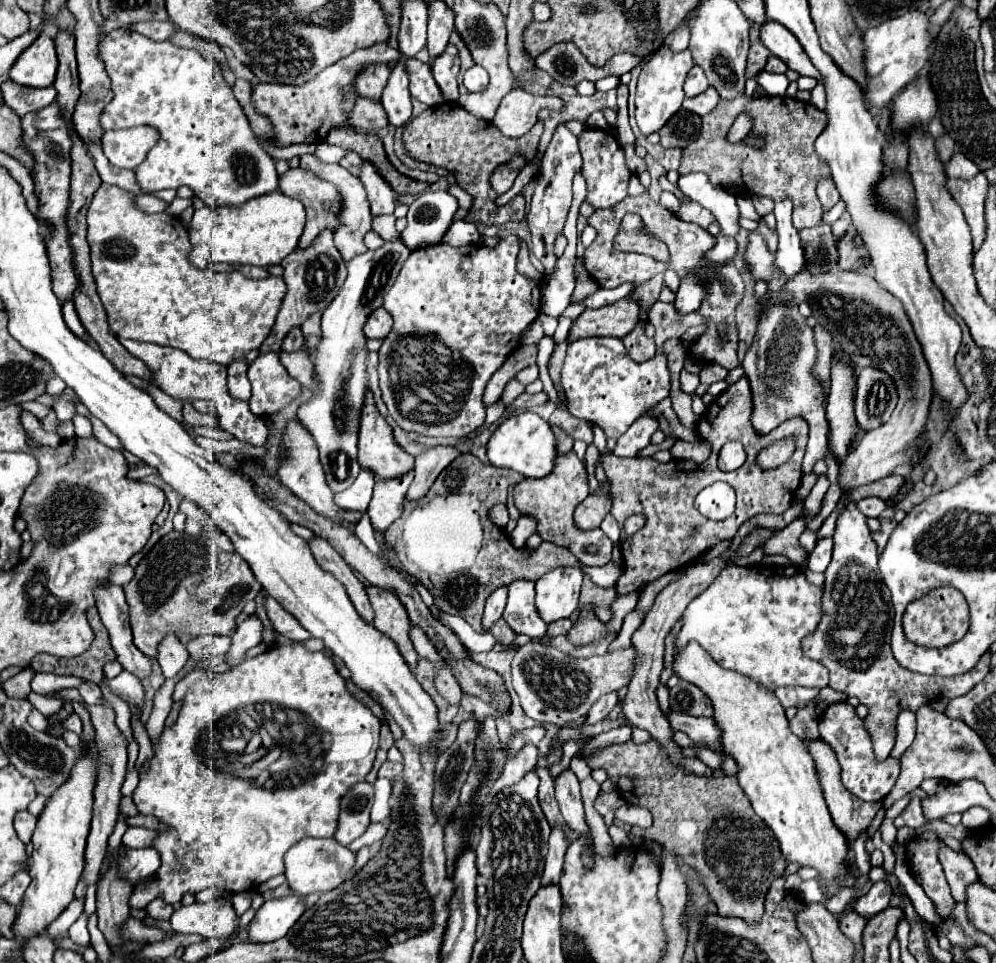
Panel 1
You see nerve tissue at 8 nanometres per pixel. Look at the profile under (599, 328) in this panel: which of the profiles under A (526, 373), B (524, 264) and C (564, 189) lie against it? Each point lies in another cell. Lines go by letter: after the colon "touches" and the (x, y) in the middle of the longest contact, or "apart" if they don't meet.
A: apart
B: apart
C: apart

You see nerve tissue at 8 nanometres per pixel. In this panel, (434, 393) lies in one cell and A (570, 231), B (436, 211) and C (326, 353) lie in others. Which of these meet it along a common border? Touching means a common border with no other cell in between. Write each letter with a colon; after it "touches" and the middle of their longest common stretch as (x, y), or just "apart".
A: touches (540, 297)
B: touches (427, 245)
C: touches (395, 278)

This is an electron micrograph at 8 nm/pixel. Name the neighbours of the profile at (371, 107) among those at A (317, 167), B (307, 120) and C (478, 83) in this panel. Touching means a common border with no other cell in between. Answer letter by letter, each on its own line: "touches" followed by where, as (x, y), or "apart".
A: apart
B: touches (351, 112)
C: apart

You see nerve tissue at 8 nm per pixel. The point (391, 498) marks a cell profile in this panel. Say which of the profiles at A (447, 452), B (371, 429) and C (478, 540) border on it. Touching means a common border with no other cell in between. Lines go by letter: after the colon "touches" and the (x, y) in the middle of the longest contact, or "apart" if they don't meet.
A: touches (410, 483)
B: touches (394, 477)
C: touches (397, 518)

